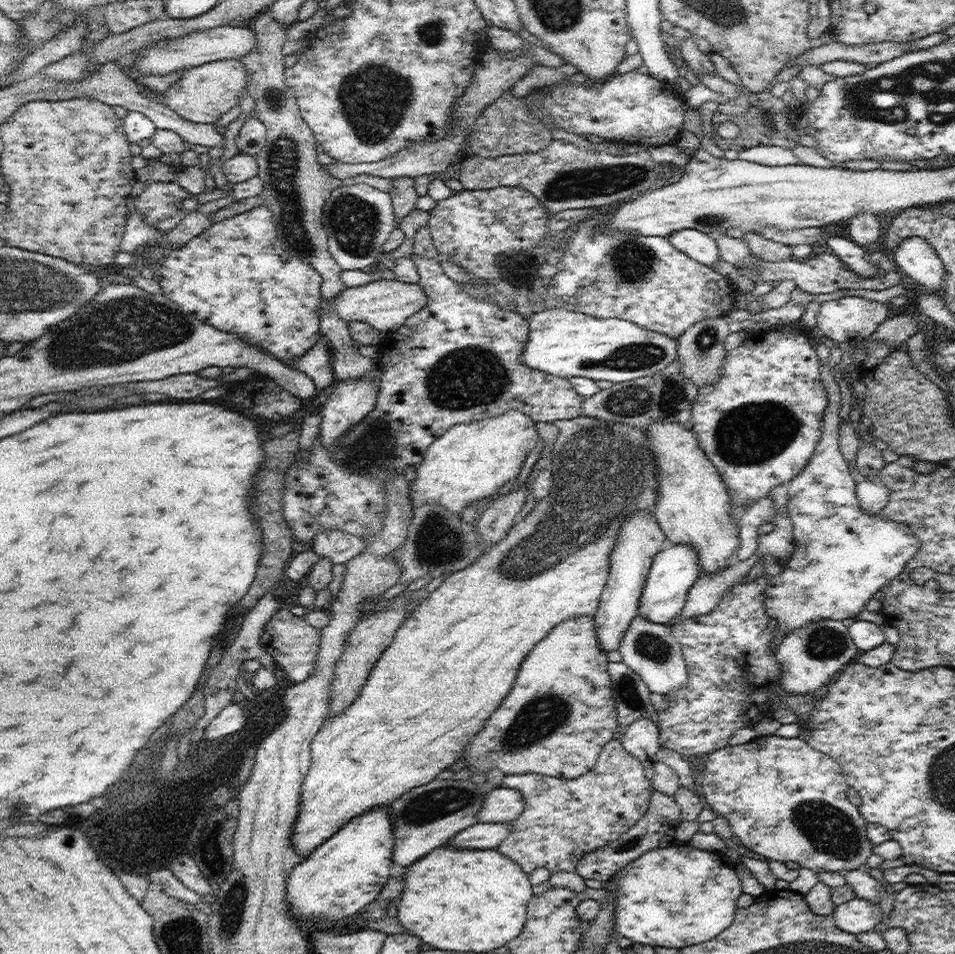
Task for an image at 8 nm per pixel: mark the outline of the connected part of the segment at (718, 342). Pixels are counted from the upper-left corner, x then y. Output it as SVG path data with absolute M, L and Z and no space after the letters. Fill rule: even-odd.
M716 316L696 322L678 338L678 356L682 363L680 371L693 384L700 388L709 384L716 384L719 381L720 369L724 364L727 350L724 347L724 340L731 332L728 329L729 322L726 317Z

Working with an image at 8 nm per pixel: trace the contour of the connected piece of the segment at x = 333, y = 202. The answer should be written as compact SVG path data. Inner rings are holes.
M352 183L342 185L331 192L324 203L322 222L327 232L328 252L340 265L341 270L364 270L373 262L377 262L382 245L388 240L390 233L397 227L397 220L393 211L393 202L389 192L384 192L366 184Z

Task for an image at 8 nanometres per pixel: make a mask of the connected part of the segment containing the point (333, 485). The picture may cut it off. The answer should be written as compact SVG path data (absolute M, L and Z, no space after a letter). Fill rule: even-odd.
M414 254L412 262L416 264L419 272L418 284L424 289L428 295L427 305L420 309L416 314L409 316L402 326L396 331L394 336L394 356L384 356L384 364L398 364L396 366L385 366L380 364L383 373L379 382L379 391L375 407L358 423L351 426L340 438L337 438L331 446L324 446L321 443L321 436L316 437L313 447L308 453L302 453L299 450L294 455L294 463L290 467L290 471L284 477L283 492L283 511L284 521L290 526L293 536L297 542L297 548L309 549L310 544L316 534L324 529L338 529L346 533L350 533L361 537L364 533L377 533L382 528L382 518L384 518L384 509L386 503L386 487L384 484L390 482L392 477L404 476L406 469L409 467L418 468L424 459L426 449L437 439L440 438L451 426L460 424L461 422L474 422L475 420L484 420L504 414L509 410L521 410L527 414L535 422L554 422L559 420L568 420L578 415L583 414L583 397L579 395L573 386L568 382L568 379L545 373L541 370L536 370L526 366L522 362L524 347L528 342L529 337L529 319L522 317L517 311L503 310L498 307L497 303L487 301L485 298L473 297L469 292L466 292L456 281L450 279L441 268L441 265L434 263L424 256Z

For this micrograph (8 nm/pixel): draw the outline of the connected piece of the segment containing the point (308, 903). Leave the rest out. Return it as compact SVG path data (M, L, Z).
M390 805L377 806L352 818L313 850L307 859L293 866L286 883L289 911L293 919L338 921L360 913L377 900L391 876L393 864L395 836L389 817L390 809Z

